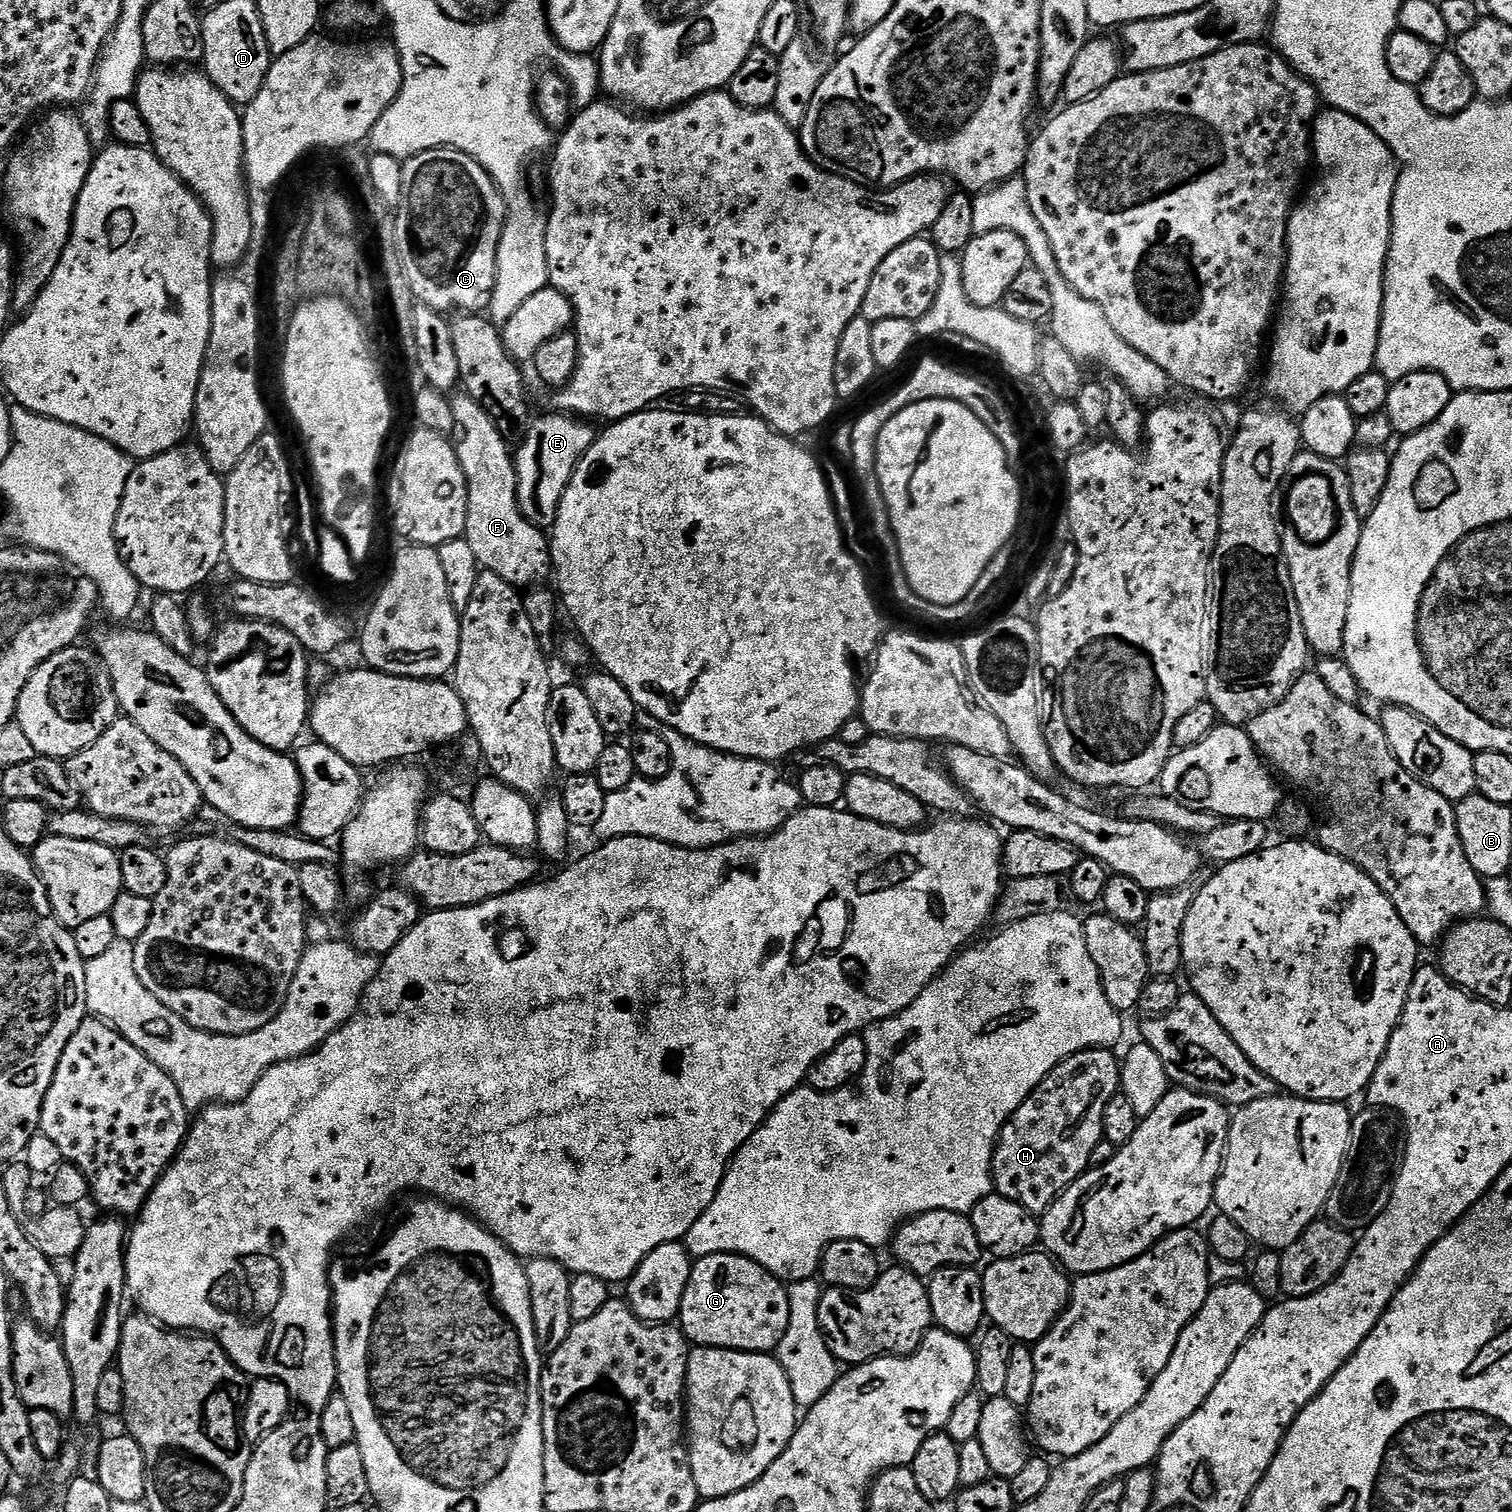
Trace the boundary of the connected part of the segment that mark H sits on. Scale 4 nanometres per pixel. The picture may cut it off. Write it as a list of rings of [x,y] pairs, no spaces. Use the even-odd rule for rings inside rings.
[[[1088,1048],[1085,1052],[1066,1058],[1029,1096],[1014,1110],[1000,1132],[992,1155],[992,1186],[995,1195],[1010,1198],[1033,1214],[1043,1214],[1056,1199],[1088,1171],[1092,1164],[1094,1146],[1104,1139],[1102,1114],[1106,1114],[1106,1102],[1120,1092],[1120,1060],[1115,1051],[1106,1048]]]

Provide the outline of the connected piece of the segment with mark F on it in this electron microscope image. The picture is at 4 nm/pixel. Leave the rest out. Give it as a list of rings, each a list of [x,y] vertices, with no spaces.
[[[453,395],[451,402],[456,432],[460,436],[460,440],[455,441],[456,453],[462,466],[462,474],[466,474],[468,487],[463,539],[470,542],[474,558],[478,558],[483,571],[498,574],[498,578],[515,584],[520,590],[539,585],[547,576],[549,579],[552,568],[550,540],[541,529],[535,528],[524,517],[518,506],[513,449],[498,430],[494,418],[486,414],[484,407],[473,396],[459,395]]]

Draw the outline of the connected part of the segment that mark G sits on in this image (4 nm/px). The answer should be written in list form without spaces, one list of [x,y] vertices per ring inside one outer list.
[[[719,1252],[699,1257],[693,1263],[678,1317],[680,1331],[693,1345],[772,1354],[782,1342],[788,1322],[790,1298],[785,1281],[771,1276],[758,1262]]]

